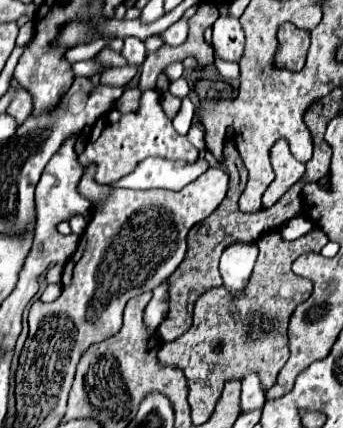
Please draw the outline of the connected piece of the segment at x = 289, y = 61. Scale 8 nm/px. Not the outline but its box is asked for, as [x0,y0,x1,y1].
[274,24,310,72]

